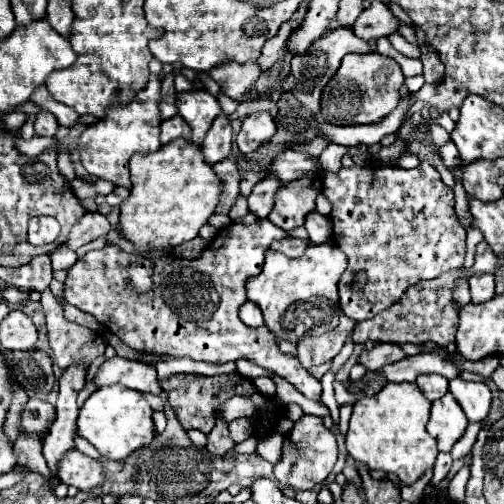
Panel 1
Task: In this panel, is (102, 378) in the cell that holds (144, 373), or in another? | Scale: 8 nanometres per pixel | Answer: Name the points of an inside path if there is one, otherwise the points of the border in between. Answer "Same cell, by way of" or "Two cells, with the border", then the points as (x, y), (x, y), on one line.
Same cell, by way of (133, 364)

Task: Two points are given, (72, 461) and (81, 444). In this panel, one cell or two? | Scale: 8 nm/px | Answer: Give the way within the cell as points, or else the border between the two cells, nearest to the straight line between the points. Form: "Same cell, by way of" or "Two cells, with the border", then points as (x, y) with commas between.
Two cells, with the border (75, 449), (82, 452), (82, 454), (85, 454), (86, 456), (89, 456), (90, 458), (93, 458), (94, 460), (98, 460), (98, 462), (100, 462)

